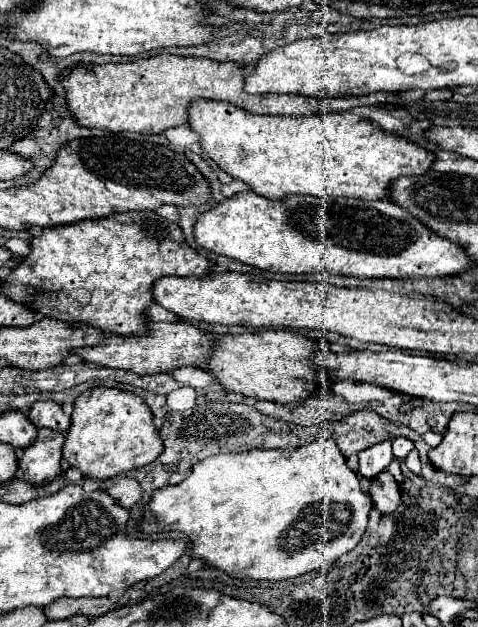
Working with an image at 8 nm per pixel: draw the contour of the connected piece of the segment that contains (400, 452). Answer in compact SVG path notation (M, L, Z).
M395 438L391 446L393 446L393 454L397 460L405 460L405 456L413 450L411 440L407 440L407 438Z

